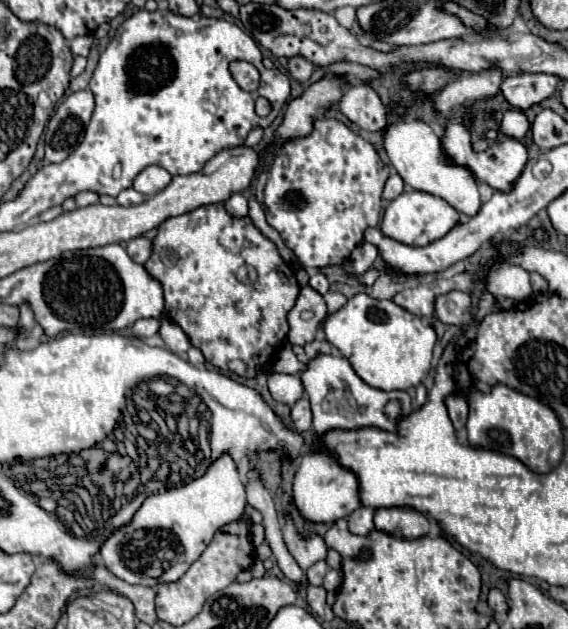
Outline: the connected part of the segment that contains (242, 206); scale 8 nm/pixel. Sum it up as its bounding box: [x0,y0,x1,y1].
[224,193,248,217]

